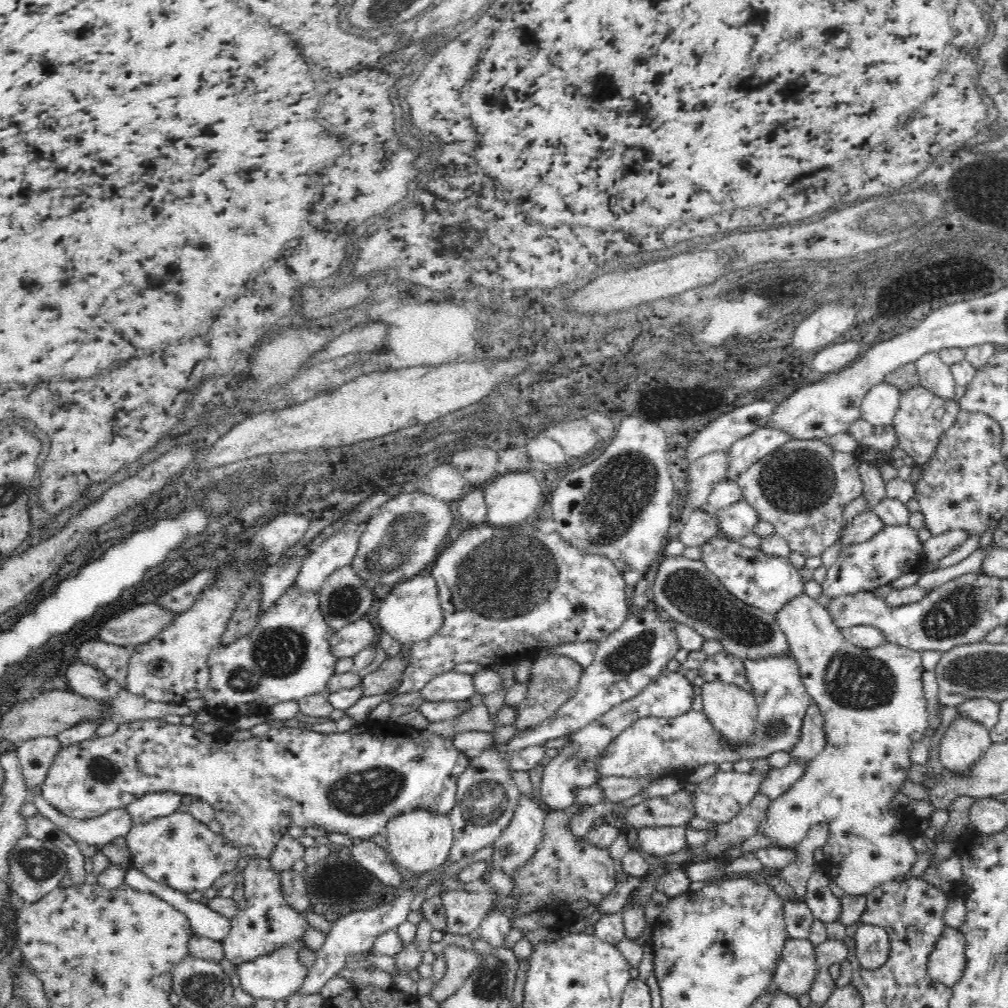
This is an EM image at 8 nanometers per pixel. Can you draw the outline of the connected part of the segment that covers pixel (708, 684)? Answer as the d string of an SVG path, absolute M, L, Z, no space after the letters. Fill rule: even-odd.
M719 680L706 681L699 691L703 698L702 711L721 740L733 748L734 746L739 746L739 748L746 746L754 736L754 727L756 727L758 716L758 704L755 701L755 696L734 683L724 683L724 681Z

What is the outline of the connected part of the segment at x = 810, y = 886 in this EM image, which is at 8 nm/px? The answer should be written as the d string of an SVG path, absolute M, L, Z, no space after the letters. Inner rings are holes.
M819 866L807 880L805 901L814 918L824 923L838 921L842 912L841 899L828 889L830 880L831 878Z

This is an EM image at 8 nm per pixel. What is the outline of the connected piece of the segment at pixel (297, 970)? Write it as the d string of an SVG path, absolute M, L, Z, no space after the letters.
M298 939L270 954L238 965L237 973L240 977L240 987L252 995L254 1000L262 998L274 1001L287 1000L290 996L298 993L309 971L308 967L304 967L300 961L300 950L304 950L304 946L304 940Z

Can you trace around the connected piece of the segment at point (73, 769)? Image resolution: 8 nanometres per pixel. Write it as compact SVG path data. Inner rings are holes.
M163 719L154 720L138 720L130 723L122 724L114 734L110 736L102 736L93 739L84 740L80 744L72 744L68 748L61 748L60 752L56 754L54 762L50 765L48 776L42 784L41 794L44 800L50 805L54 806L58 812L69 816L70 818L79 818L80 820L90 820L90 818L98 818L105 812L110 812L112 809L127 808L132 802L140 800L146 794L156 792L174 792L180 795L190 795L199 797L200 801L207 802L216 814L216 820L222 824L223 829L221 835L228 841L234 843L238 851L240 851L241 858L262 858L270 860L272 852L276 850L276 844L282 840L286 835L286 831L290 826L299 826L303 829L309 826L316 826L316 828L324 828L329 832L337 832L340 834L348 834L349 837L362 838L370 840L377 833L383 833L385 826L397 816L416 810L416 808L423 808L430 812L436 812L442 815L448 815L450 810L456 804L457 783L459 777L466 771L468 764L471 762L471 754L464 754L458 751L454 745L455 738L444 738L428 730L421 732L410 725L401 725L396 722L387 722L376 724L360 724L360 734L356 734L358 728L353 728L352 731L344 733L320 733L314 730L296 729L296 728L271 728L264 736L253 736L250 740L218 740L213 738L213 734L204 734L202 730L197 730L193 726L184 726L184 724L168 724Z

